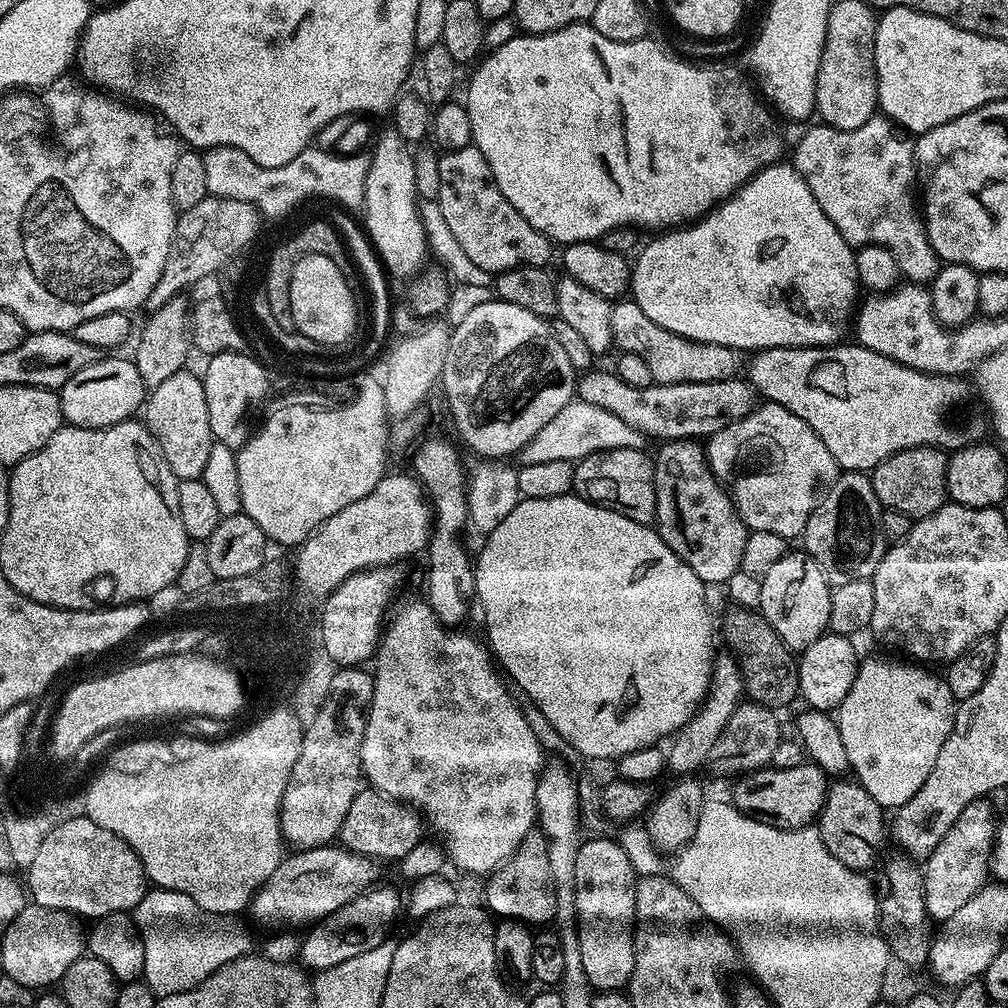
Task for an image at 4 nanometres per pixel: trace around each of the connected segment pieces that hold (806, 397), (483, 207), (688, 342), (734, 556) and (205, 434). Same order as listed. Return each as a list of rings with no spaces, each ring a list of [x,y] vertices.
[[[841,342],[831,346],[821,346],[818,348],[762,348],[755,353],[756,356],[748,364],[748,373],[746,379],[757,393],[764,395],[765,401],[773,404],[780,404],[786,410],[790,410],[790,414],[794,414],[798,418],[802,418],[802,422],[806,422],[806,426],[810,426],[810,430],[814,430],[814,434],[818,434],[818,438],[822,438],[822,442],[826,446],[826,450],[830,450],[830,454],[835,458],[837,465],[844,472],[862,472],[871,473],[886,459],[887,456],[893,456],[895,452],[901,452],[907,448],[919,448],[921,446],[935,446],[945,450],[955,450],[957,448],[965,448],[967,444],[974,444],[985,439],[984,428],[986,432],[986,420],[983,420],[978,413],[972,412],[972,396],[973,393],[961,383],[962,380],[954,376],[933,376],[926,372],[919,372],[913,368],[908,368],[904,364],[894,362],[890,358],[886,358],[882,354],[878,354],[874,350],[864,348],[858,342]]]
[[[475,146],[444,152],[440,160],[438,203],[455,241],[475,265],[493,274],[515,268],[543,268],[552,256],[553,241],[538,231],[498,190],[490,162]]]
[[[621,298],[612,306],[610,314],[612,343],[620,352],[638,354],[650,366],[650,374],[657,384],[685,384],[686,382],[722,382],[737,375],[737,353],[721,344],[707,344],[674,334],[658,322],[646,318],[631,298]]]
[[[670,440],[654,452],[656,518],[654,527],[694,574],[706,585],[727,585],[730,574],[740,571],[742,550],[750,531],[744,525],[729,489],[712,473],[708,453],[696,440]]]
[[[189,370],[170,374],[166,382],[147,393],[142,405],[142,423],[156,439],[164,461],[176,475],[177,481],[199,480],[206,468],[206,458],[213,446],[210,413],[206,410],[206,390],[203,379]]]

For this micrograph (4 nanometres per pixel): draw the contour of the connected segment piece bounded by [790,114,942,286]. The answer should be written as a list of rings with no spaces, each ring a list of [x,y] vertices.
[[[883,114],[872,116],[865,124],[858,126],[858,130],[838,130],[823,122],[817,125],[797,142],[796,153],[790,160],[797,174],[810,188],[810,194],[814,194],[818,206],[822,206],[822,214],[834,222],[838,234],[842,234],[848,244],[877,244],[890,250],[905,281],[927,285],[940,271],[942,261],[936,255],[934,246],[930,246],[917,201],[916,204],[912,201],[912,184],[914,188],[918,180],[913,141]]]

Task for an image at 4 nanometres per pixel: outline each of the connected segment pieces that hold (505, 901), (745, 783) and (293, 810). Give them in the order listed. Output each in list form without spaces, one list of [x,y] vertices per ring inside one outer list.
[[[528,832],[526,838],[522,838],[519,846],[513,850],[512,856],[491,873],[487,880],[488,889],[484,896],[488,899],[486,908],[489,913],[505,920],[518,920],[529,926],[544,926],[547,920],[548,923],[555,921],[554,882],[550,878],[548,839],[543,832]]]
[[[805,762],[790,770],[778,770],[771,766],[761,768],[758,772],[741,775],[733,784],[736,785],[732,788],[730,800],[740,811],[763,824],[794,830],[809,827],[819,817],[828,797],[830,780],[817,764]]]
[[[358,666],[341,667],[334,674],[318,714],[304,728],[298,760],[287,780],[280,803],[281,837],[295,849],[329,845],[339,835],[346,813],[361,791],[361,748],[367,711],[373,698],[373,675],[364,670]]]

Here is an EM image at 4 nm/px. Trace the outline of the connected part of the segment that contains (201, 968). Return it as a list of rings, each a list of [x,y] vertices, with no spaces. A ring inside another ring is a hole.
[[[153,887],[145,891],[142,902],[138,902],[130,915],[140,931],[142,946],[146,950],[146,966],[142,980],[157,997],[194,990],[194,986],[206,982],[206,978],[210,978],[210,974],[214,974],[222,966],[253,951],[252,940],[248,937],[247,930],[236,921],[239,919],[235,915],[223,916],[217,912],[202,910],[202,906],[194,902],[194,898],[186,898],[186,894],[178,894],[174,890]]]

